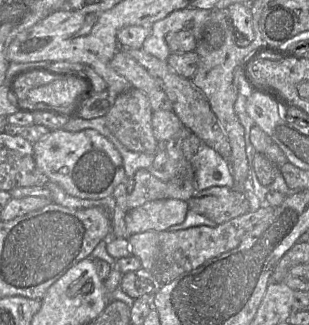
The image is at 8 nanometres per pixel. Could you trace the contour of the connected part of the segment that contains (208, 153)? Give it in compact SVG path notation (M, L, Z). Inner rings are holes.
M202 145L190 160L195 170L196 192L214 186L233 189L234 180L229 162L207 145Z

